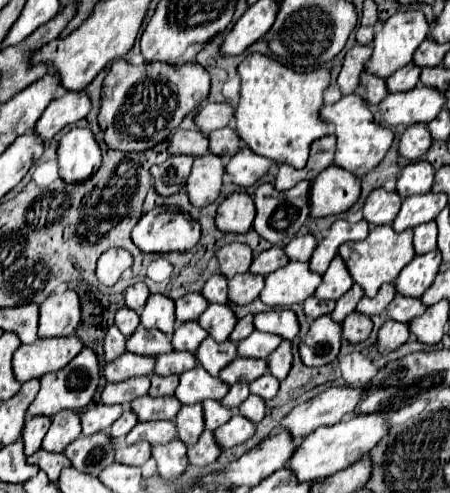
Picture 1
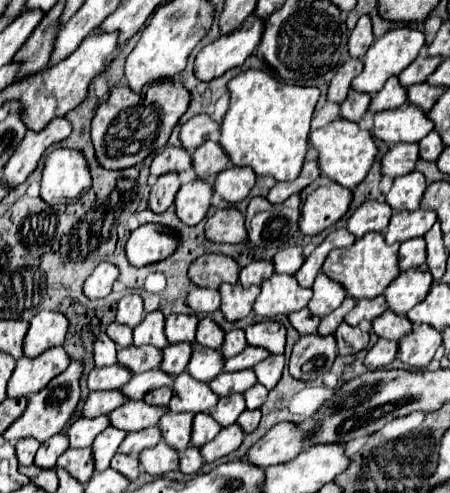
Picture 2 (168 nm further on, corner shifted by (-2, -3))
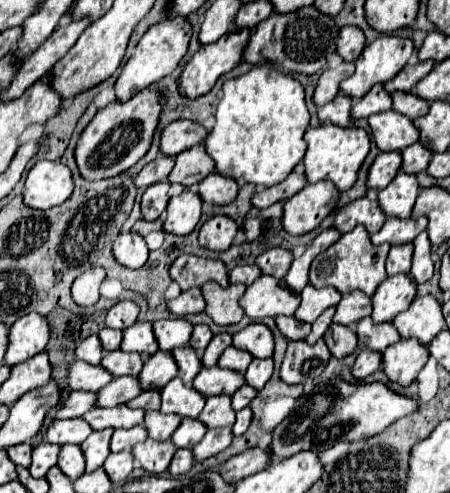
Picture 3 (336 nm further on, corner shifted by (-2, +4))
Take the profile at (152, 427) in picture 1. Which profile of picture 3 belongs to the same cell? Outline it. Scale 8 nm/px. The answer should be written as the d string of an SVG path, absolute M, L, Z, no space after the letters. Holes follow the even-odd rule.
M137 425L137 427L131 427L131 429L117 429L111 435L109 449L111 449L111 453L129 451L129 449L133 449L133 445L137 445L137 443L141 443L145 439L147 439L147 433L145 433L143 425Z

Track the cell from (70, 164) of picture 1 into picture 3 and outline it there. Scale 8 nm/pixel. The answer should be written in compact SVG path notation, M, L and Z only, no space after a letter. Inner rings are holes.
M37 161L27 173L23 203L47 211L61 205L73 193L71 171L61 161Z

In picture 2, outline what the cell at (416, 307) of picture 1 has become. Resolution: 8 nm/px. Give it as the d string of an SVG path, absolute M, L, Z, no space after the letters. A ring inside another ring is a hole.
M391 310L383 312L383 316L373 320L373 332L379 338L401 340L411 330L413 330L413 322L407 316L399 316L399 314L391 312Z

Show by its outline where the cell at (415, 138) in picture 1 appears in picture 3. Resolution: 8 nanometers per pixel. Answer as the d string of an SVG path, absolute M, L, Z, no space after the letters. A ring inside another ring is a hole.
M379 153L367 175L367 189L381 191L399 173L401 153Z

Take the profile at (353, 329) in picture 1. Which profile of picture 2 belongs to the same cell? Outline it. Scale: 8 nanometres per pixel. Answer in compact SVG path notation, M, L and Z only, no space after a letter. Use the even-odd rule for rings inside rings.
M343 322L335 332L335 340L337 340L341 356L357 354L369 344L369 332L361 330L359 326L349 326L347 322Z

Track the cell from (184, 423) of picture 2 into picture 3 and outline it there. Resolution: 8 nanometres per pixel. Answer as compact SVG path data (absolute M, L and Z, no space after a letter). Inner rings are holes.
M151 411L151 413L145 413L145 429L147 429L147 435L151 439L157 439L157 441L167 441L171 437L171 433L179 427L179 421L181 417L175 417L175 415L165 415L161 411Z

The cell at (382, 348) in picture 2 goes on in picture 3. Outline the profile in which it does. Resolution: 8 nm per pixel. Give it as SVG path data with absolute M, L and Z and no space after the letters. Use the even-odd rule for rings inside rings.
M361 351L351 367L351 375L355 381L363 381L367 375L371 375L373 371L379 369L379 357L381 353L367 353L367 351Z

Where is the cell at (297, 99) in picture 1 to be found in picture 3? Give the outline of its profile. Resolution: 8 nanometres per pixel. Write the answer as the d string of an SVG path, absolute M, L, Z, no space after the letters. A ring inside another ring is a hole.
M259 65L249 73L223 83L223 99L219 101L215 111L215 125L205 139L205 151L215 161L215 171L219 175L231 177L235 181L273 187L281 183L303 159L307 151L307 143L303 139L307 125L309 111L305 107L305 91L301 83L289 75L271 71L269 65Z

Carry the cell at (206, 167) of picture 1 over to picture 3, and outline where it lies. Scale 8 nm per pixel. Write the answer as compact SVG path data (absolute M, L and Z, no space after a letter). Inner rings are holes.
M183 191L173 197L167 205L167 217L163 221L163 231L173 235L189 235L201 217L201 201L197 193Z

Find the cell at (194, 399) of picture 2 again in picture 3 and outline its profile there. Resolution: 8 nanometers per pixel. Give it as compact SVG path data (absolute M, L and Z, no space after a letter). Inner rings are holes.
M179 377L169 381L165 389L161 389L161 411L175 413L179 417L197 419L205 405L205 397L195 393L193 387L185 387Z

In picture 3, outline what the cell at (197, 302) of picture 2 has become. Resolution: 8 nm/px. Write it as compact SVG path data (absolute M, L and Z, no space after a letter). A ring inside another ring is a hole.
M189 289L187 293L181 293L177 299L167 301L167 309L175 317L183 317L183 315L189 315L189 313L201 313L205 309L201 289Z

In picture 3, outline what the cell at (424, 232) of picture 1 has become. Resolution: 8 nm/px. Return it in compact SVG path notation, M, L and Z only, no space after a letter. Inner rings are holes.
M395 245L389 251L387 257L387 275L397 275L397 273L409 273L411 269L411 253L413 253L413 245Z

